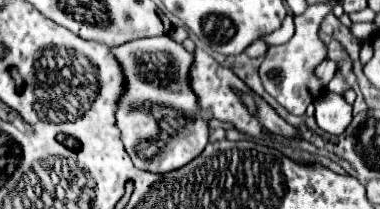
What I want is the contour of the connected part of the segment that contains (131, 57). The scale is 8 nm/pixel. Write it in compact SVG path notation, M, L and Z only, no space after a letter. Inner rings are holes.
M164 34L116 46L114 56L122 64L126 76L126 92L120 100L116 122L134 166L146 172L164 174L192 162L208 144L206 116L188 86L192 54ZM156 110L168 110L172 116L164 120L164 116L156 114Z

